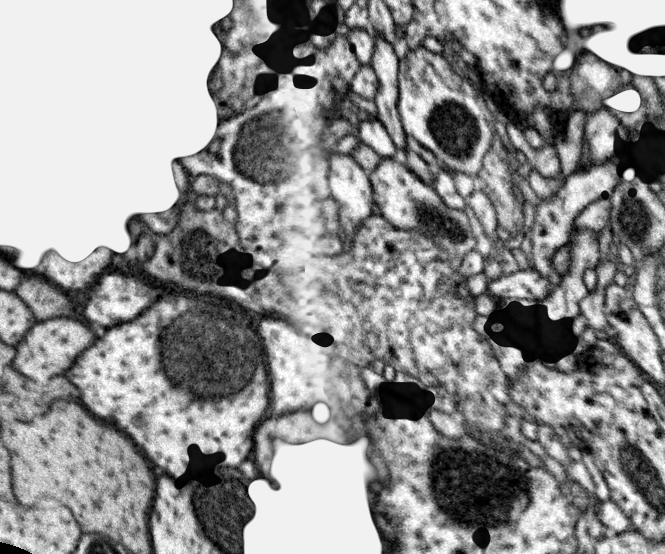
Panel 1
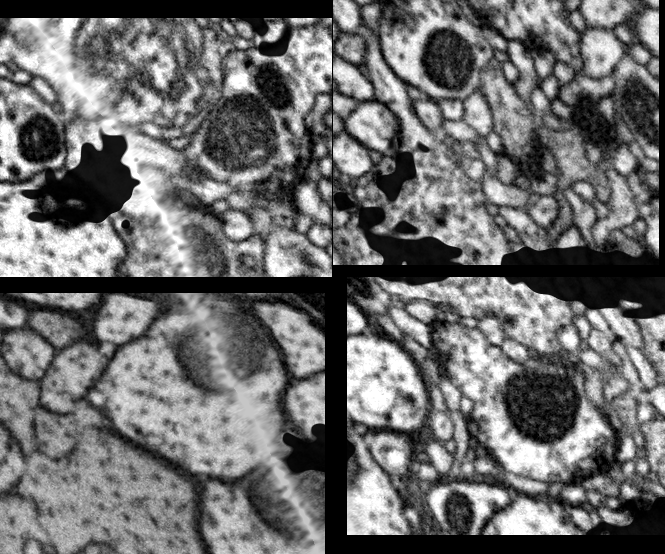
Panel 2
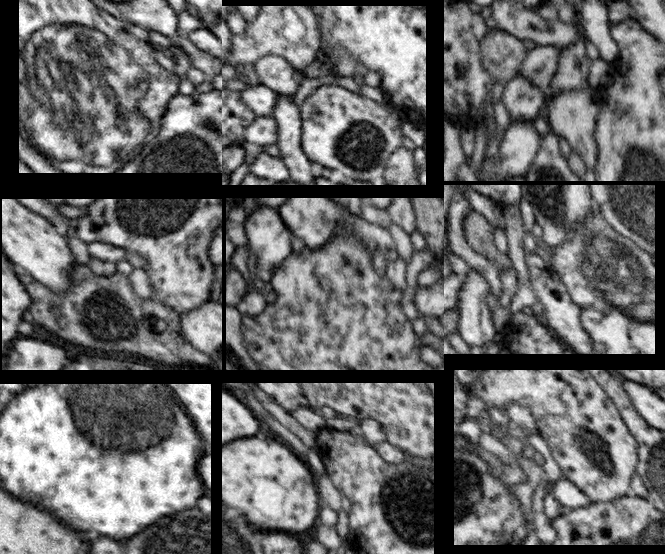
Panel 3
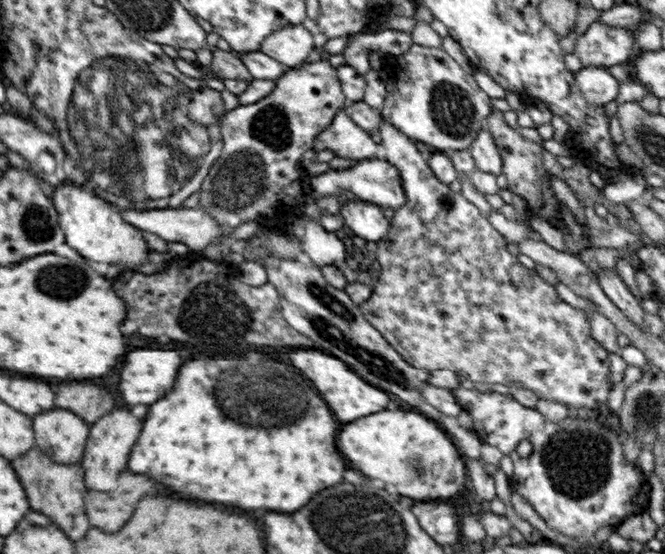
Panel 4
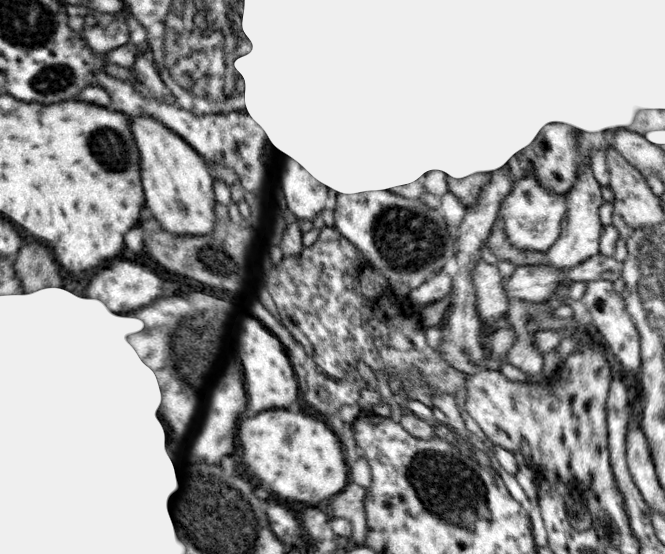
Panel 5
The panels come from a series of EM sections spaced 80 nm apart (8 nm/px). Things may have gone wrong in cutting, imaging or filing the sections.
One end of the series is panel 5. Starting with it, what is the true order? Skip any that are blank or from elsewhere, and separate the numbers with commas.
5, 1, 3, 2, 4

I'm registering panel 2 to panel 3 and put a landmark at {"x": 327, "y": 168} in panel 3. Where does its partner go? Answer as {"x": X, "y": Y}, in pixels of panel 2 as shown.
{"x": 412, "y": 86}

